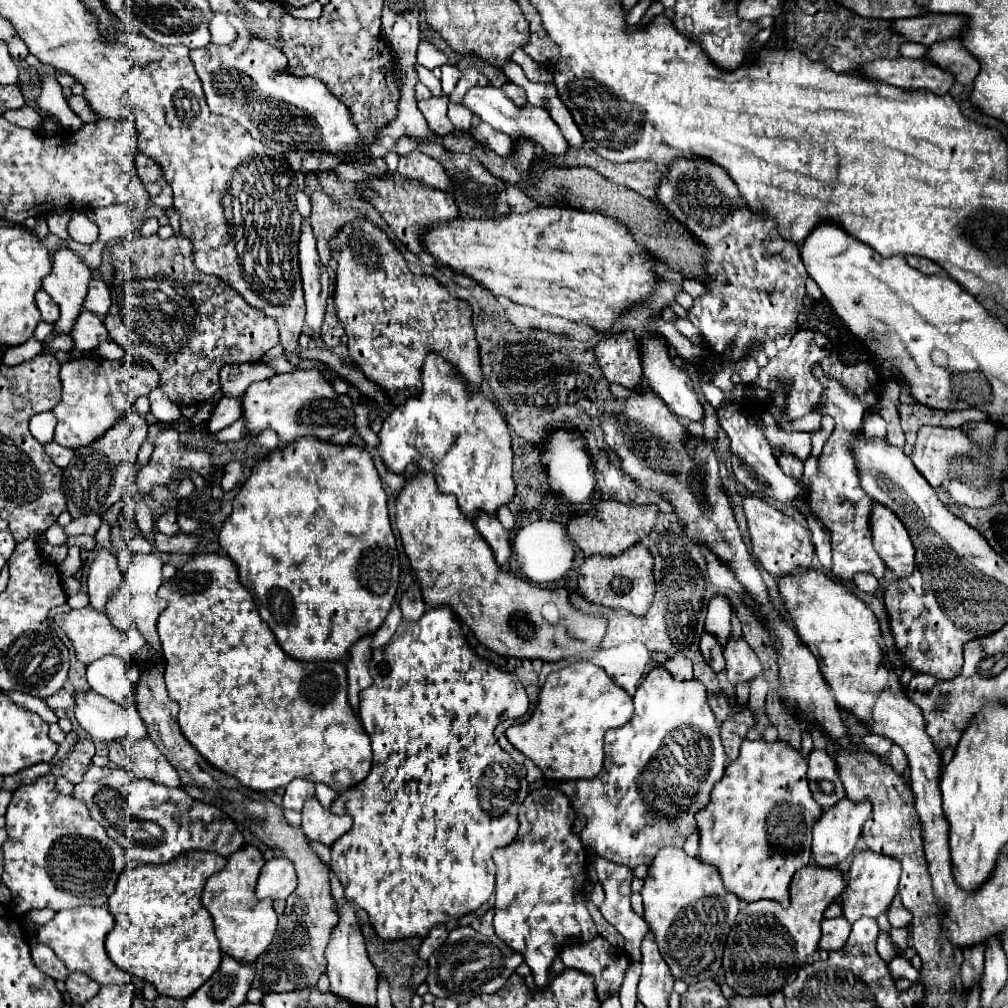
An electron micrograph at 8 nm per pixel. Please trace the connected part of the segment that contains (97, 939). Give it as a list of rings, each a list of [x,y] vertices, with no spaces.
[[[80,906],[80,908],[56,912],[56,916],[50,922],[46,922],[38,928],[38,940],[44,942],[46,946],[50,946],[70,972],[80,970],[100,984],[108,984],[108,982],[126,984],[126,982],[130,982],[130,974],[120,970],[108,958],[108,954],[104,950],[104,938],[112,930],[112,926],[114,926],[114,916],[108,912],[108,908]]]

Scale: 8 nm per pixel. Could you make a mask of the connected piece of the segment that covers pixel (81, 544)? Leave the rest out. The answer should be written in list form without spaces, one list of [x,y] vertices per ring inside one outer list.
[[[78,535],[69,537],[68,544],[74,544],[74,546],[78,546],[81,550],[94,550],[96,541],[93,536]]]

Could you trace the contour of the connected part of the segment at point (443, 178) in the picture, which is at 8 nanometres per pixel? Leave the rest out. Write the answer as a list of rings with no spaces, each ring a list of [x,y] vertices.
[[[414,150],[406,156],[400,156],[398,174],[402,178],[420,180],[422,184],[426,184],[430,188],[438,188],[438,190],[450,188],[450,176],[446,174],[444,166],[438,160],[422,154],[420,150]]]

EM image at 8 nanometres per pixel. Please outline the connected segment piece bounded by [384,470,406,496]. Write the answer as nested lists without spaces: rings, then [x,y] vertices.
[[[386,470],[386,478],[384,478],[384,480],[386,480],[386,484],[390,486],[390,490],[394,492],[394,496],[400,494],[400,490],[402,490],[402,486],[404,486],[404,482],[406,482],[402,474],[390,474],[388,470]]]

